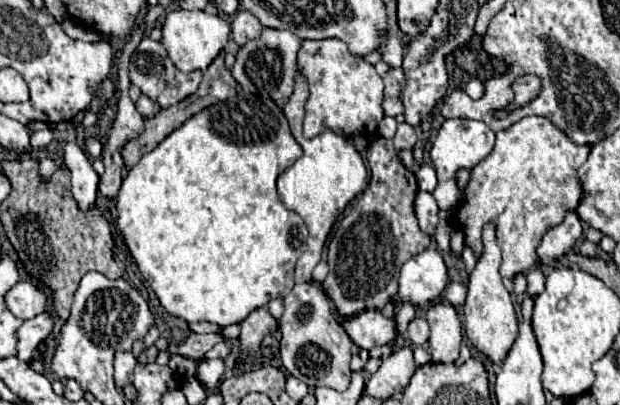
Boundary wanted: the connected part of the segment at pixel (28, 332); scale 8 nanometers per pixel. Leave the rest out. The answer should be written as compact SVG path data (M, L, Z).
M39 313L33 319L23 321L23 325L17 329L17 355L23 361L31 361L33 353L37 351L39 343L47 339L47 335L53 329L53 319L49 313Z

